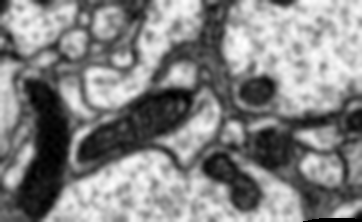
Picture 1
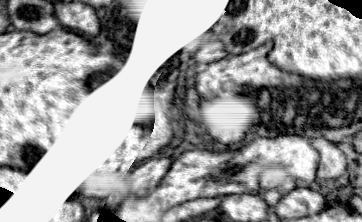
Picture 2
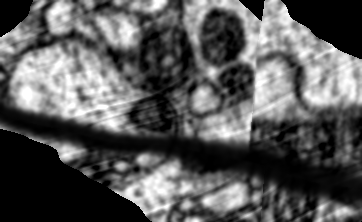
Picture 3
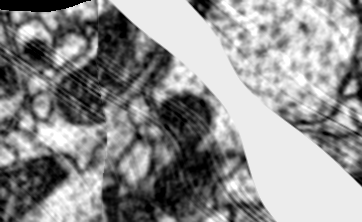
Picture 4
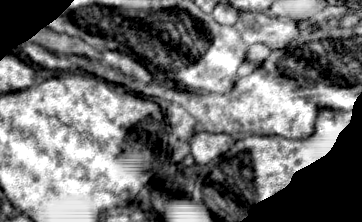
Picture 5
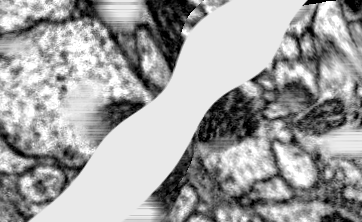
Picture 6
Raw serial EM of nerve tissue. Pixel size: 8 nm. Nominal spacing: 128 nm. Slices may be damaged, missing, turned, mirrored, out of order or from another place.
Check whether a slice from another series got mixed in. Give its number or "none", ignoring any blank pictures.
none

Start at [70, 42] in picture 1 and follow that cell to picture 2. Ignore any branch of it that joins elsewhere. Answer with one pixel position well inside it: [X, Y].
[302, 200]

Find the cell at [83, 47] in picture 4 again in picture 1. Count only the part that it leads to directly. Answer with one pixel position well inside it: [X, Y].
[108, 23]

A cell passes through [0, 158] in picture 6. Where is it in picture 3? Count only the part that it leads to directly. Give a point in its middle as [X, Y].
[62, 15]

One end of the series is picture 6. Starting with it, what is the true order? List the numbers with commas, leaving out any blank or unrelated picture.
6, 5, 4, 3, 2, 1

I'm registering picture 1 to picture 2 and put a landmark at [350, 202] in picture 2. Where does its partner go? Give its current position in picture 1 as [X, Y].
[43, 76]

